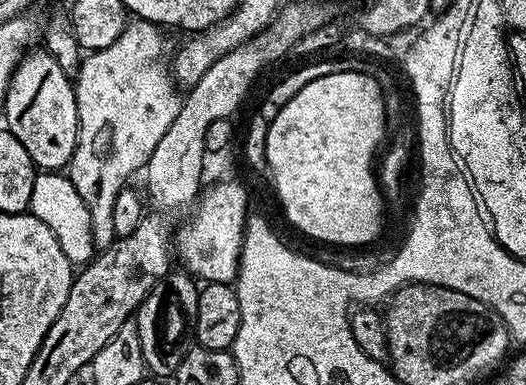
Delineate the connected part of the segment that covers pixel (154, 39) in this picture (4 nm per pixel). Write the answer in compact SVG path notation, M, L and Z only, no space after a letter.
M135 19L112 42L112 46L91 51L81 61L73 81L78 107L78 145L68 165L68 175L76 194L88 206L92 218L92 238L95 249L110 247L116 237L113 232L113 207L116 196L127 187L133 172L145 169L156 142L164 138L168 126L176 122L183 97L172 79L169 67L154 64L162 52L159 29L149 20Z

